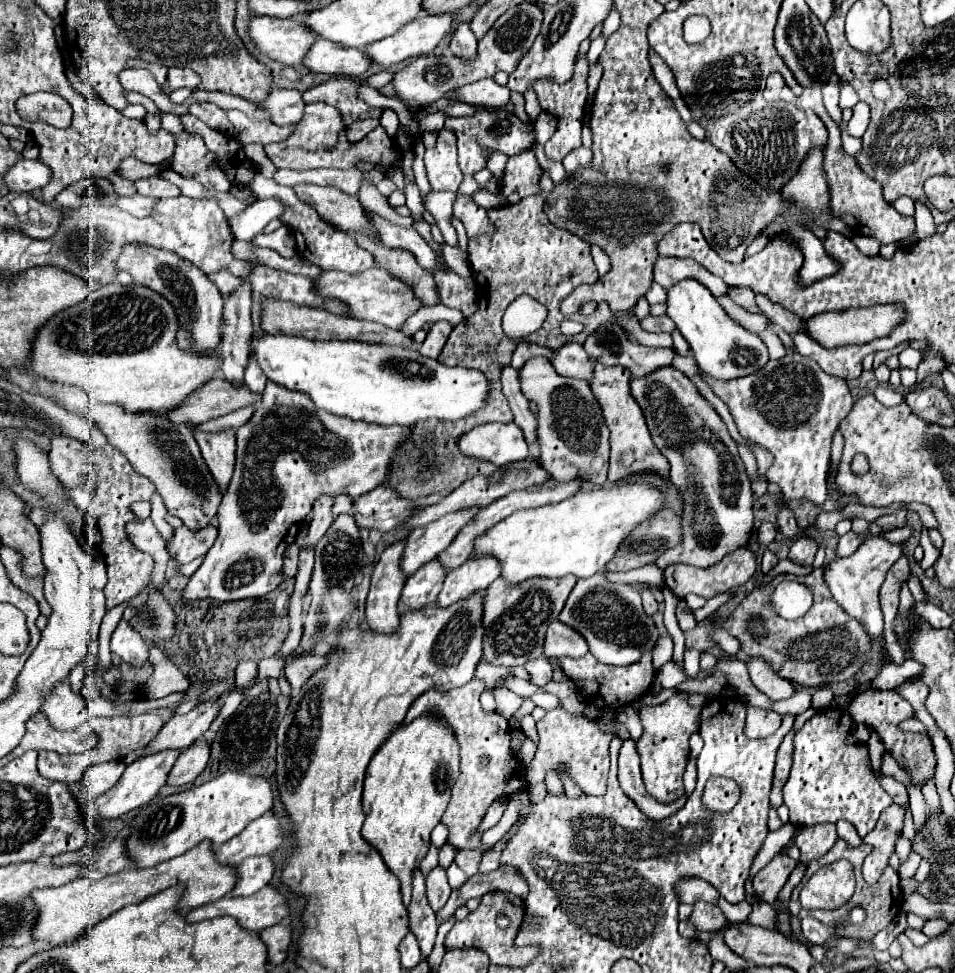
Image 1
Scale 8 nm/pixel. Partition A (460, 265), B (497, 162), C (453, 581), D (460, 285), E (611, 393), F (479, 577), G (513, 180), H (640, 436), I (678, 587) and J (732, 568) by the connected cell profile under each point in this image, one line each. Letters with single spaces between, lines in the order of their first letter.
A
B
C F
D
E H
G
I J

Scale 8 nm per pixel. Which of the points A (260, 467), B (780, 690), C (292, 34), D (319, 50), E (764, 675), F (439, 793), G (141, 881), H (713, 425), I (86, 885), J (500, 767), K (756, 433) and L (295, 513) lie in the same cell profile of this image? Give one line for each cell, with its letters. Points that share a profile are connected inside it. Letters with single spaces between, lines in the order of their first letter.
A L
B E
C
D
F
G I
H
J
K

